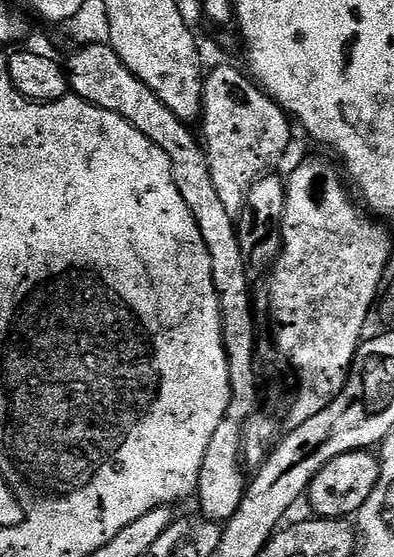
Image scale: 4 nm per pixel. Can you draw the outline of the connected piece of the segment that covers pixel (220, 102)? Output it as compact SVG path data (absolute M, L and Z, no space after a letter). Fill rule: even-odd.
M228 63L217 67L204 76L201 137L205 142L207 166L209 175L213 175L213 187L217 191L217 196L221 198L221 203L225 203L225 211L231 217L238 218L243 212L247 192L270 170L267 169L270 165L278 163L279 156L290 147L292 122L288 114L284 113L282 107L268 93L264 93L242 68L234 69L233 65Z

